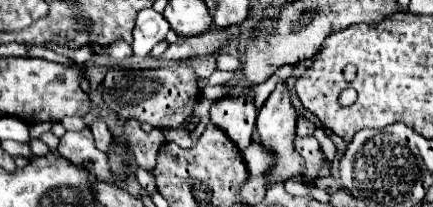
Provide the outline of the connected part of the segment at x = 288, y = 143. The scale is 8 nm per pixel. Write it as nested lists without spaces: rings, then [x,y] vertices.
[[[278,84],[272,94],[268,96],[268,100],[264,102],[264,106],[258,112],[258,120],[256,120],[256,130],[260,136],[260,144],[266,146],[268,150],[274,152],[274,168],[266,174],[268,184],[276,184],[276,182],[284,182],[292,176],[300,176],[302,168],[304,168],[304,160],[302,156],[294,150],[294,136],[296,136],[296,110],[290,102],[290,92],[286,88],[286,84]]]

